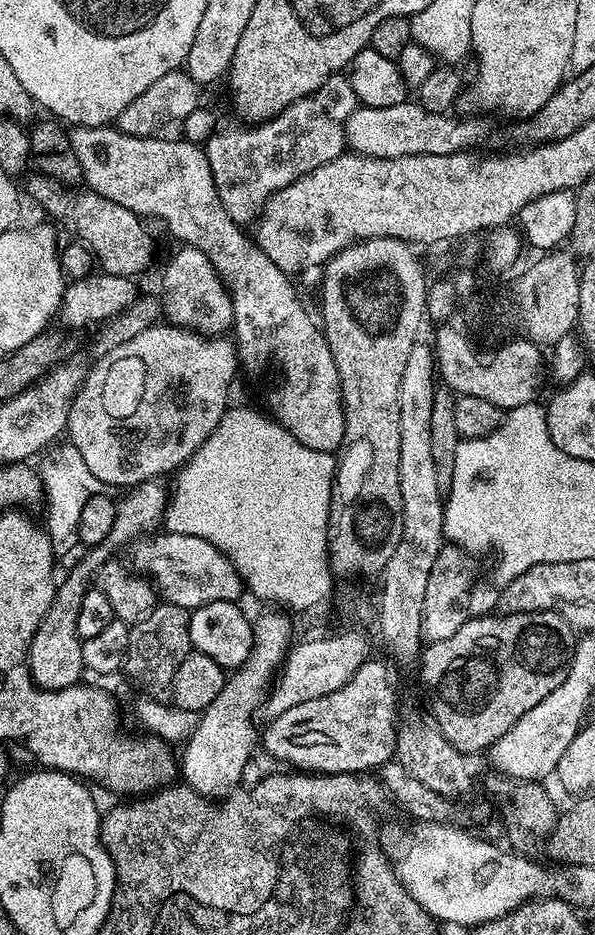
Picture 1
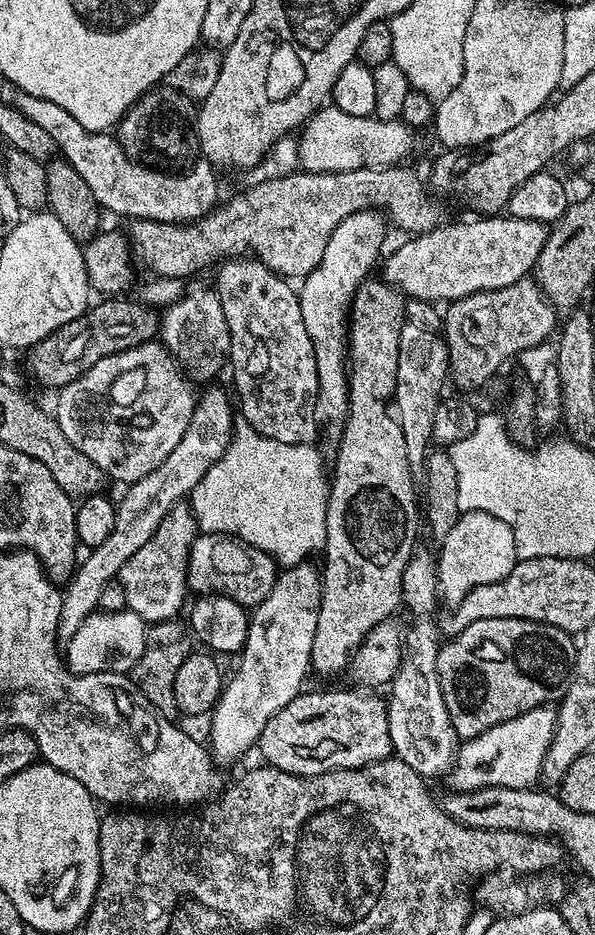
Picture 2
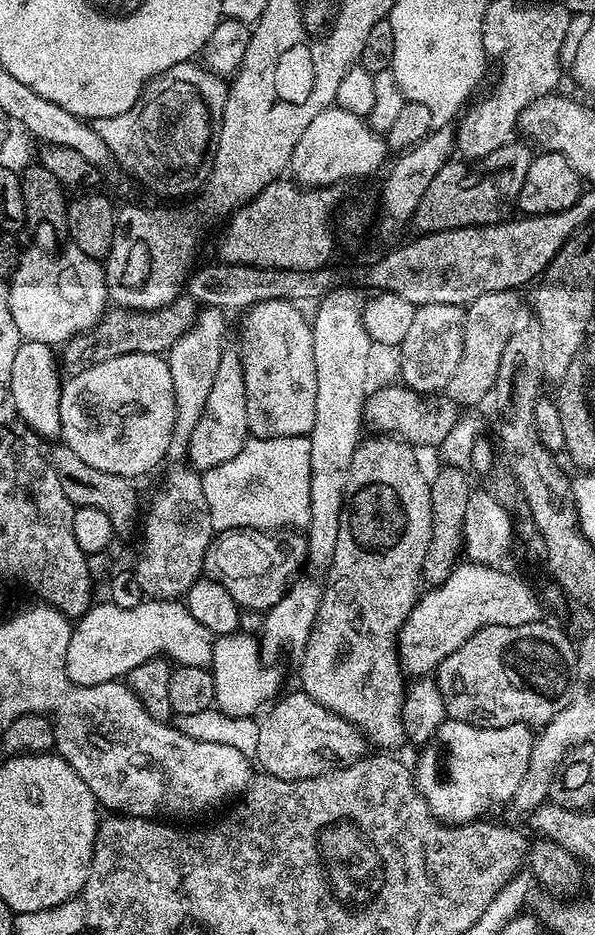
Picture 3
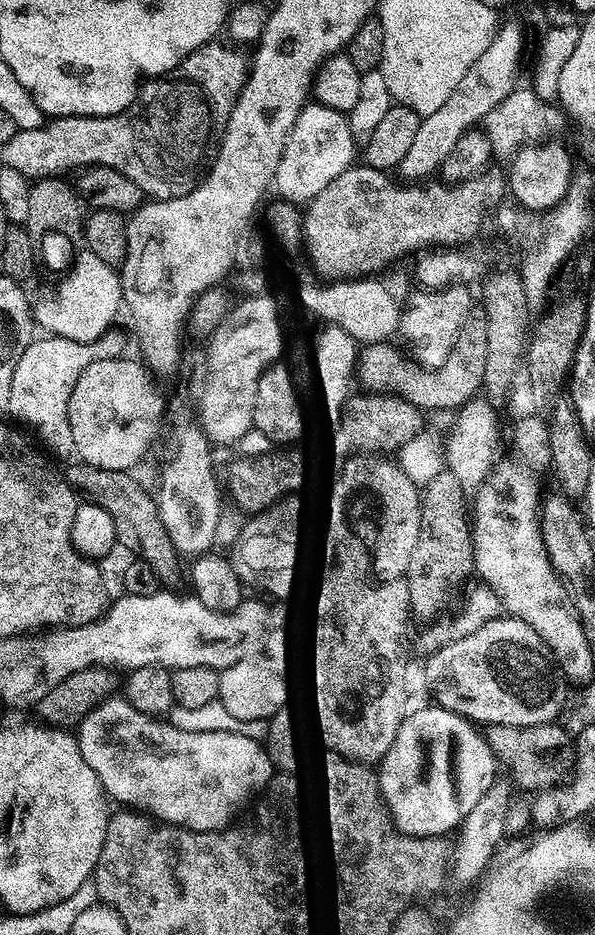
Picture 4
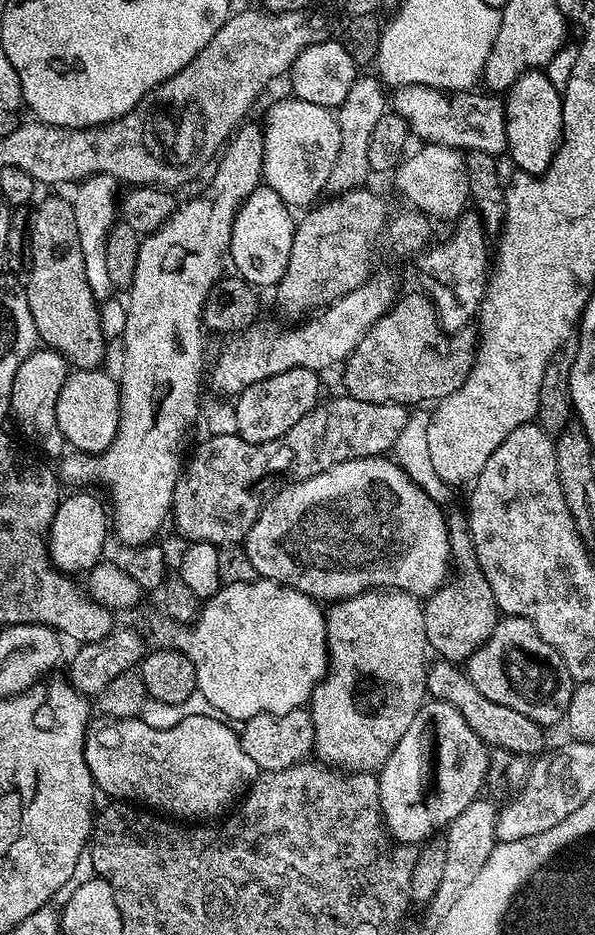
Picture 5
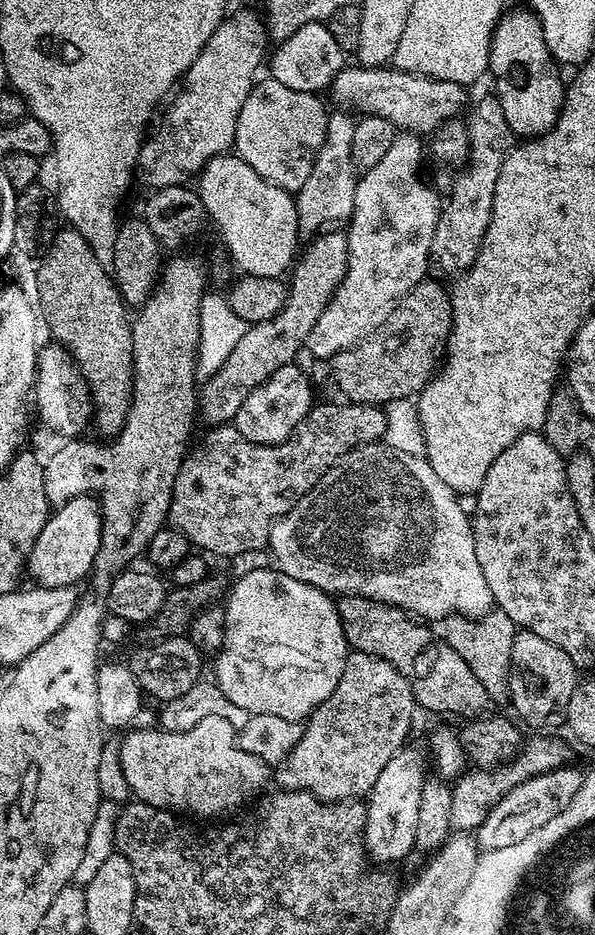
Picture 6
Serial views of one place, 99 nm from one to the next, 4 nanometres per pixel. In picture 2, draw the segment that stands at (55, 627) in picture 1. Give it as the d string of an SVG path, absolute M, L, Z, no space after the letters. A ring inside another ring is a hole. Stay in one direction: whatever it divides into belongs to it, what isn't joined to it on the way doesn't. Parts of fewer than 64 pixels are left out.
M218 382L203 387L197 399L195 412L191 416L190 426L186 428L186 434L177 446L174 446L169 457L156 470L127 487L128 492L117 505L116 526L110 538L91 549L85 560L83 557L70 583L63 589L60 625L61 631L67 637L75 634L84 619L99 609L104 587L119 577L122 566L130 562L130 557L137 550L142 550L142 546L146 546L150 538L154 538L158 522L162 522L162 518L176 504L191 495L198 482L205 476L206 470L224 454L234 431L234 406L233 403L231 406L225 390L216 383Z

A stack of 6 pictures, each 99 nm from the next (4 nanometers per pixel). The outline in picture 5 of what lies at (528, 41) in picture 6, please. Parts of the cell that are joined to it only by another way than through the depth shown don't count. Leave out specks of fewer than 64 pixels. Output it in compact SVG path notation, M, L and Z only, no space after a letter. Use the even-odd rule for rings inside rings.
M526 71L512 84L503 101L505 110L505 138L507 155L526 176L541 176L552 164L564 138L564 98L551 84L547 71Z

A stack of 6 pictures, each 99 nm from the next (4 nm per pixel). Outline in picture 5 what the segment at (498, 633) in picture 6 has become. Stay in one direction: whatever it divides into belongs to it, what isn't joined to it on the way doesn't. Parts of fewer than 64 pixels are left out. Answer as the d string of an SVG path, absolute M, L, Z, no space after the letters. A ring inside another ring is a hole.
M463 511L447 513L448 537L454 571L435 594L423 601L428 647L437 657L449 662L464 662L494 634L498 623L496 599L486 582L486 574L478 566L474 542L468 529L468 518Z

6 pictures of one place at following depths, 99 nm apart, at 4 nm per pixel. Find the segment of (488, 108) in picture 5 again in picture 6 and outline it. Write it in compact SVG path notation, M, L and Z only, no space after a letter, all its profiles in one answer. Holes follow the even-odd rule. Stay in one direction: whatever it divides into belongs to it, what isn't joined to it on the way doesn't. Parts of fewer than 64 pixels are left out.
M353 64L335 76L330 93L337 107L358 111L359 115L386 118L397 129L419 135L436 133L447 121L455 119L466 102L467 89L458 83L435 80L397 68L365 68Z

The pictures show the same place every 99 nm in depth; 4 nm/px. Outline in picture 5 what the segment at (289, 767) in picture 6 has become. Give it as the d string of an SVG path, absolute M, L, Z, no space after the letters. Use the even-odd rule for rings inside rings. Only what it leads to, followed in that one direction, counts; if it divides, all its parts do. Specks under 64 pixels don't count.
M378 588L327 605L328 675L312 692L314 756L336 770L379 770L426 703L430 649L424 606L395 588Z

